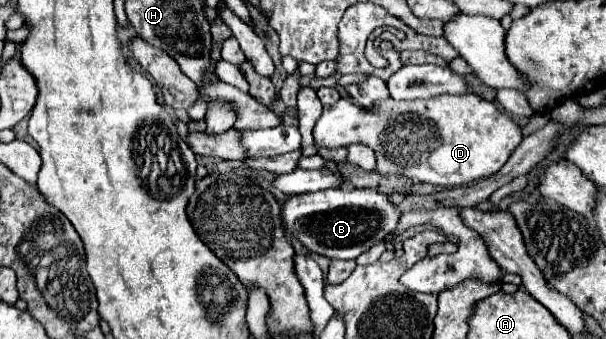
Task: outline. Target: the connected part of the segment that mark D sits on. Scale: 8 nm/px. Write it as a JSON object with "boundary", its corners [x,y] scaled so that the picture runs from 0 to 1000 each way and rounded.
{"boundary":[[[719,283],[713,295],[634,295],[627,330],[591,319],[578,295],[535,313],[518,372],[518,419],[535,437],[578,431],[597,419],[620,448],[620,501],[634,519],[670,519],[680,537],[749,555],[818,513],[842,448],[861,419],[858,372],[818,307],[776,283]]]}

